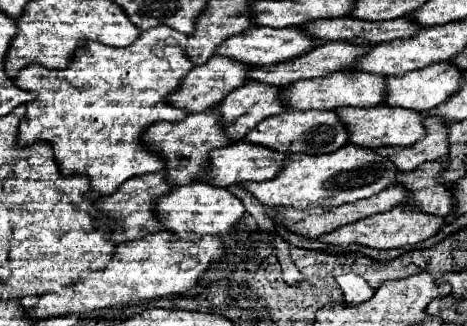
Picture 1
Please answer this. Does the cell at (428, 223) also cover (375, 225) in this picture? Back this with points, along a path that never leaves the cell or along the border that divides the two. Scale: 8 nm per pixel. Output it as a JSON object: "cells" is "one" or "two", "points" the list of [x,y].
{"cells":"one","points":[[402,221]]}

